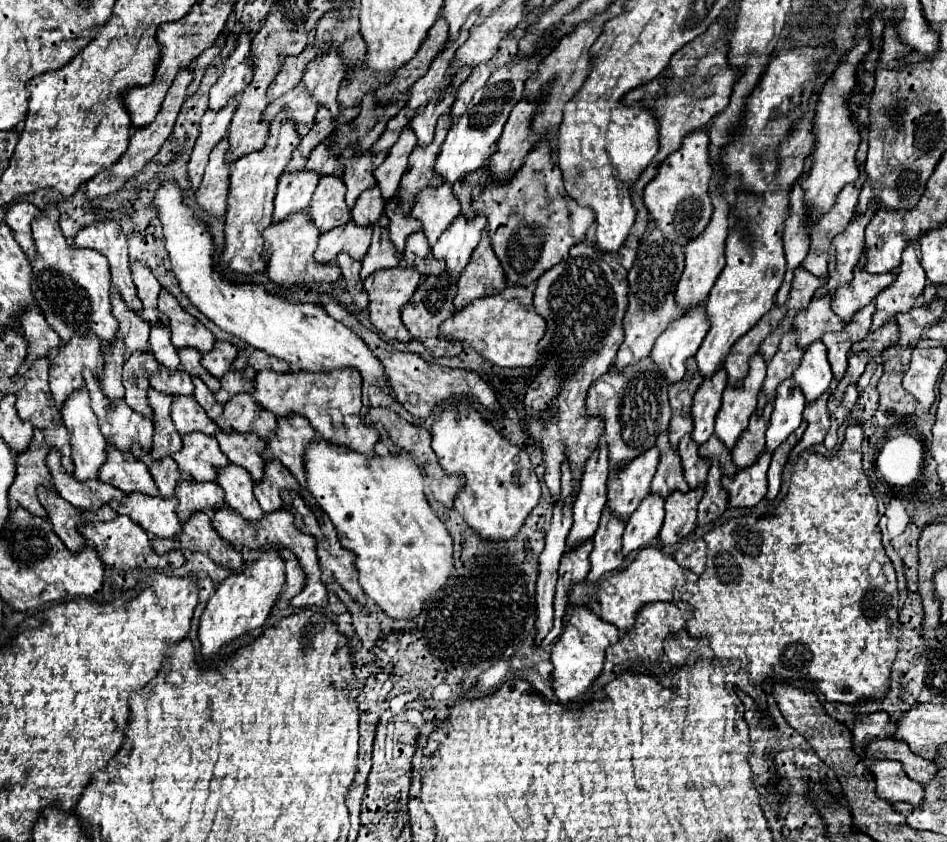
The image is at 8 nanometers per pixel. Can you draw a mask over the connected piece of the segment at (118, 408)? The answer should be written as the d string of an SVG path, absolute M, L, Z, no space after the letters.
M84 370L84 378L92 400L92 410L98 416L98 426L104 438L112 442L112 446L116 446L126 456L132 454L134 444L140 444L144 452L150 452L152 434L154 434L152 422L144 420L126 402L108 404L96 378L92 378L92 374L88 374L86 370Z

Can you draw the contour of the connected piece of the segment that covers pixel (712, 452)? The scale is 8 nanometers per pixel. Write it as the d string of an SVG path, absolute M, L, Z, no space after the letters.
M712 436L704 446L700 446L700 456L706 458L706 460L718 462L726 476L732 478L736 474L736 466L732 466L732 458L730 458L728 448L716 436Z

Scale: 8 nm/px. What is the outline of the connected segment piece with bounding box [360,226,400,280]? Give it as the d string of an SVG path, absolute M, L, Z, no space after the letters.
M374 226L372 244L368 248L368 254L362 260L362 272L360 278L366 280L370 274L386 268L396 268L400 264L400 258L396 256L396 250L388 238L388 230Z

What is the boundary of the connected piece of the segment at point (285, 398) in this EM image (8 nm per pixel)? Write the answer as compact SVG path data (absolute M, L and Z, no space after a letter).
M352 368L324 372L324 374L304 374L304 372L278 374L274 370L260 370L256 376L256 388L252 392L252 398L264 410L274 412L276 416L300 414L310 420L312 428L326 442L344 446L360 454L368 454L368 458L372 458L374 446L380 440L380 436L374 428L364 426L360 418L360 408L362 408L360 388L362 388L360 372Z

